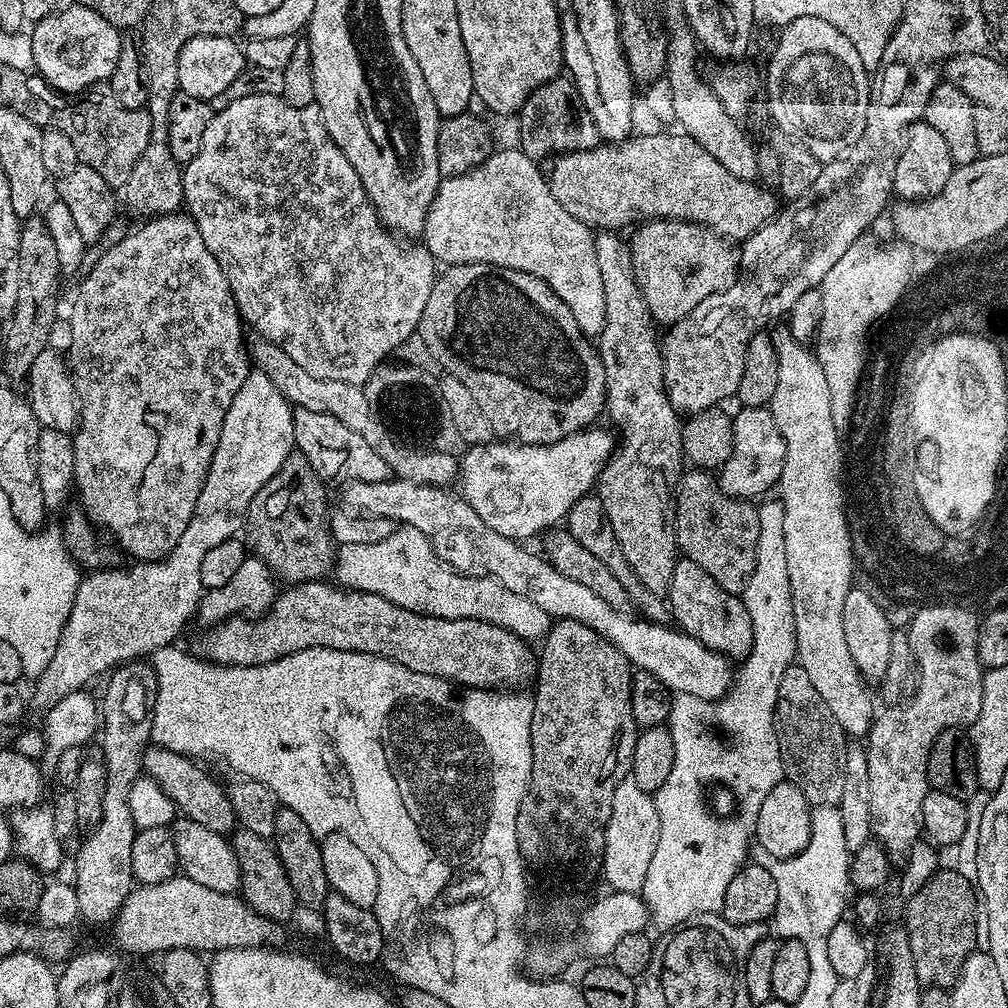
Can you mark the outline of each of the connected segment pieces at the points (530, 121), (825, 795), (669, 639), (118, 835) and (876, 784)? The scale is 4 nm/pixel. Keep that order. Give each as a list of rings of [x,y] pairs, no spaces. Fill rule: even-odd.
[[[561,74],[554,77],[550,82],[534,89],[526,98],[526,102],[520,107],[518,121],[520,120],[520,141],[518,147],[521,152],[526,153],[531,160],[543,161],[543,156],[547,158],[555,157],[557,154],[566,152],[585,152],[597,147],[601,143],[598,130],[594,126],[594,118],[585,110],[584,104],[580,101],[580,96],[576,93],[576,86],[567,75]]]
[[[793,662],[786,674],[782,674],[778,702],[774,706],[774,730],[785,777],[805,795],[810,805],[839,805],[850,744],[826,702],[822,702],[822,694],[810,682],[810,674],[802,670],[799,662]]]
[[[389,478],[382,482],[352,481],[343,485],[344,500],[353,513],[390,518],[397,525],[418,530],[426,536],[436,556],[452,561],[465,572],[486,572],[496,576],[506,590],[533,600],[549,618],[577,620],[610,641],[632,663],[633,669],[649,672],[673,694],[694,694],[694,698],[720,700],[734,683],[734,664],[714,648],[707,648],[697,636],[686,636],[668,624],[658,624],[628,612],[614,610],[586,586],[566,578],[543,555],[527,552],[523,543],[490,530],[478,514],[455,491],[434,484],[415,484]]]
[[[124,662],[113,671],[108,685],[104,688],[104,700],[102,696],[102,735],[99,737],[99,751],[104,753],[106,770],[106,798],[102,810],[102,818],[91,829],[92,832],[80,844],[76,852],[76,893],[78,894],[78,906],[83,923],[111,925],[120,908],[126,902],[128,895],[134,887],[132,875],[131,855],[134,854],[134,840],[138,831],[134,818],[130,814],[128,799],[134,782],[142,774],[144,762],[144,749],[149,747],[151,736],[152,708],[157,699],[156,671],[148,662]]]
[[[936,608],[921,612],[919,618],[916,619],[915,627],[912,628],[912,638],[909,640],[914,661],[914,685],[916,684],[916,693],[905,704],[896,704],[893,708],[886,709],[881,716],[879,713],[873,719],[872,728],[866,737],[866,770],[868,771],[868,781],[870,782],[870,826],[872,827],[875,843],[884,845],[884,849],[889,854],[896,854],[896,852],[900,852],[900,854],[907,853],[911,845],[921,839],[924,826],[922,822],[922,802],[930,791],[928,783],[928,759],[930,758],[930,750],[934,746],[934,738],[938,738],[938,734],[942,734],[948,728],[967,729],[978,718],[978,710],[982,710],[982,682],[984,681],[985,669],[981,667],[978,658],[976,631],[976,623],[972,621],[970,616],[965,615],[964,612],[957,612],[957,610],[951,608]]]

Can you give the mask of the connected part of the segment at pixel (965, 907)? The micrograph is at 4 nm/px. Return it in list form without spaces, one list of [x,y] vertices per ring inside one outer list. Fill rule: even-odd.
[[[937,870],[904,904],[902,927],[908,934],[914,970],[924,988],[951,989],[966,958],[976,948],[978,896],[973,881],[955,870]]]

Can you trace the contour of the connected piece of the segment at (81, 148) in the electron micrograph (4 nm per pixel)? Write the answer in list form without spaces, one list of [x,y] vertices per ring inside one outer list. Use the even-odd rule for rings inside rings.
[[[107,99],[88,100],[77,112],[62,113],[59,131],[74,142],[79,163],[98,170],[114,190],[120,190],[151,140],[151,118],[144,108],[123,108],[116,99]]]

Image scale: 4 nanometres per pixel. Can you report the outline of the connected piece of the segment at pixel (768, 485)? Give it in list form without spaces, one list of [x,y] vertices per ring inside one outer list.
[[[771,407],[739,409],[740,413],[732,416],[734,426],[734,450],[730,458],[719,469],[720,489],[741,500],[751,501],[759,492],[768,492],[777,487],[782,474],[782,466],[786,462],[786,442],[778,430],[778,422],[774,422]]]

